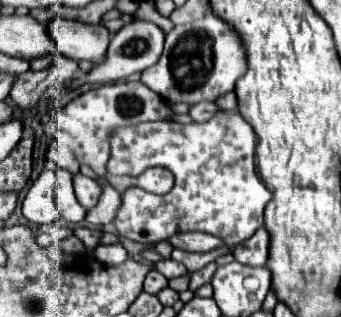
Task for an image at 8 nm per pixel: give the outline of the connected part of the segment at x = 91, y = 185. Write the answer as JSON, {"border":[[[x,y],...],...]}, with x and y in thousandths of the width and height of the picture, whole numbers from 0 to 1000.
{"border":[[[226,552],[220,558],[220,615],[232,628],[232,640],[249,653],[249,659],[273,659],[284,640],[290,640],[290,621],[296,621],[296,590],[267,565],[267,558],[249,558],[249,552]]]}

